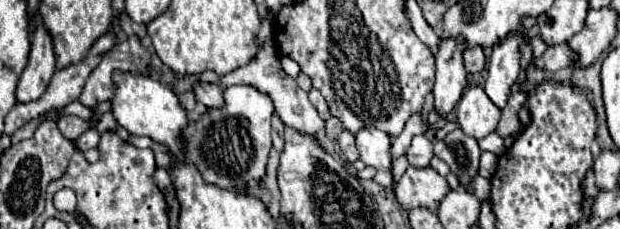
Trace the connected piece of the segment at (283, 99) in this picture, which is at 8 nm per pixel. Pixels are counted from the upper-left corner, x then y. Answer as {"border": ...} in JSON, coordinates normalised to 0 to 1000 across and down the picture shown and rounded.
{"border":[[[424,83],[421,92],[421,135],[415,153],[418,170],[418,231],[411,258],[405,258],[402,284],[385,293],[373,319],[366,319],[363,336],[356,336],[356,380],[373,380],[373,371],[408,371],[415,380],[421,406],[431,406],[437,424],[437,441],[444,450],[444,485],[453,511],[453,528],[473,563],[479,563],[482,581],[492,590],[511,590],[511,572],[518,572],[524,555],[524,528],[511,502],[508,467],[502,459],[502,441],[495,432],[495,406],[476,362],[473,336],[466,336],[453,293],[450,293],[450,258],[447,258],[447,223],[437,197],[437,92]]]}

